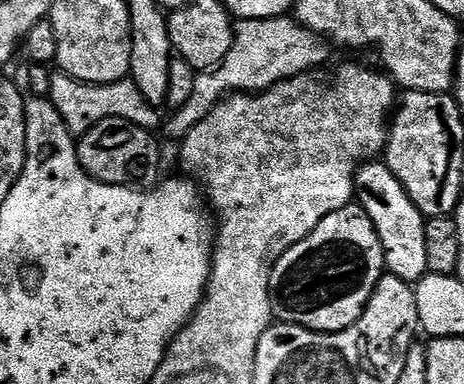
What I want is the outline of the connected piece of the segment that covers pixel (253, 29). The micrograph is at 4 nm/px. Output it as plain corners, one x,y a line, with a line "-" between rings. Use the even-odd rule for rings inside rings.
278,18
270,20
239,20
235,24
235,41
229,50
229,54
219,63
219,67
214,68
211,72
200,72
196,75
195,85
193,86
193,98
181,106
181,110
174,113
167,124
167,136
175,142
181,142
209,114
214,110
215,105
224,99
228,94
254,94
263,92
267,88
272,88
275,84
280,84
283,80
291,80
294,76
302,76
310,73
311,68
318,64
323,64
330,58
332,49
328,41
322,36
315,35
314,32
308,32
302,24
291,18

